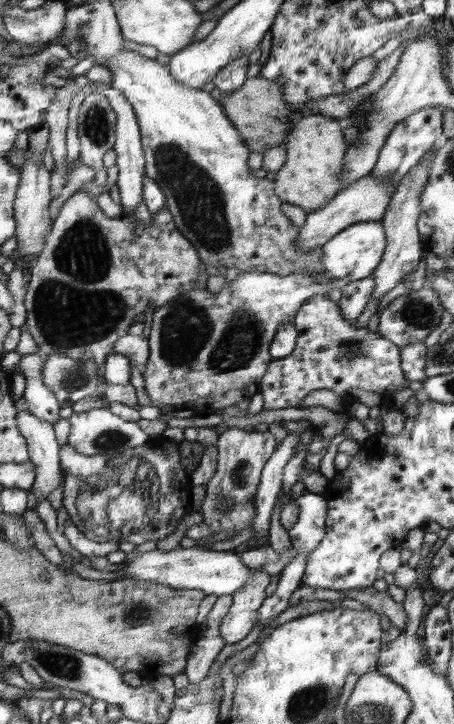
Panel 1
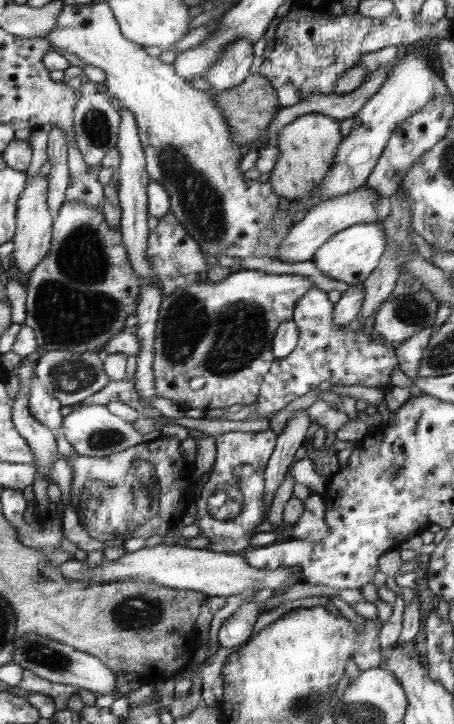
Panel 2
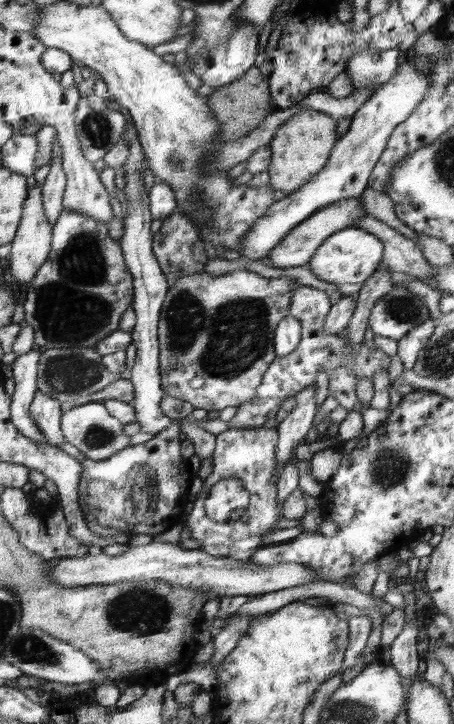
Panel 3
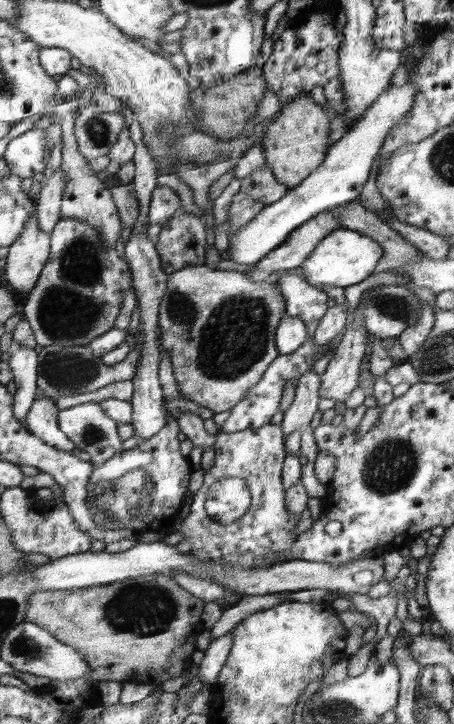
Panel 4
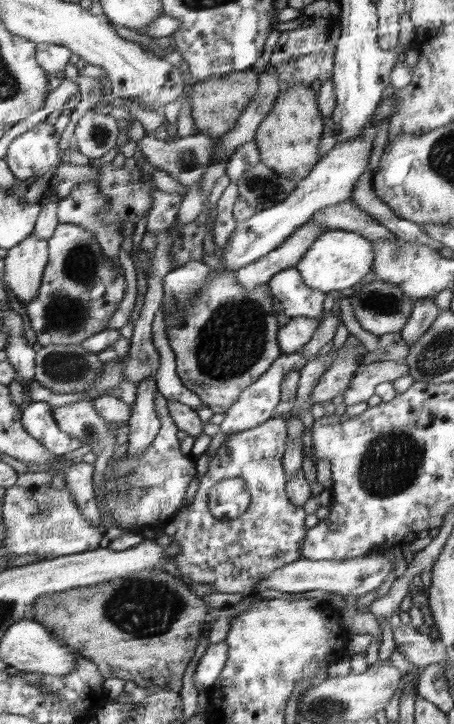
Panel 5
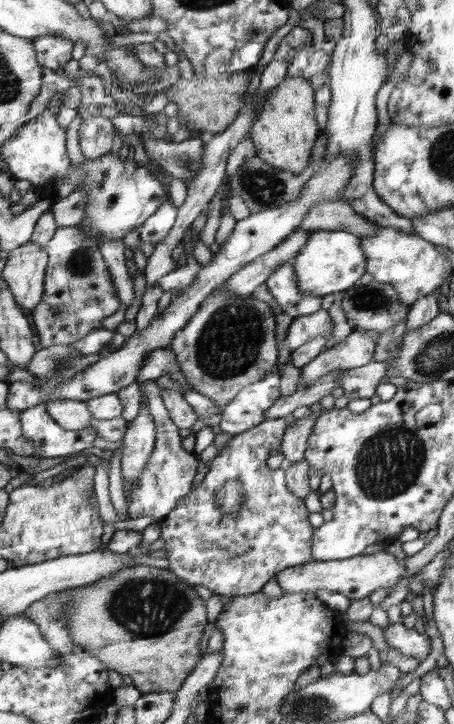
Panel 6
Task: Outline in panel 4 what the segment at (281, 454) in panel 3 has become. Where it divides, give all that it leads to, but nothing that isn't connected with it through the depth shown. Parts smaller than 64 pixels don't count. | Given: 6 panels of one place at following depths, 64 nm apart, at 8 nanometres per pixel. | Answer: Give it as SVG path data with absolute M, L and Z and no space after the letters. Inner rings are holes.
M310 367L296 382L294 401L283 414L284 442L292 432L302 431L310 424L321 399L318 394L320 383L321 377L316 373L315 367Z

